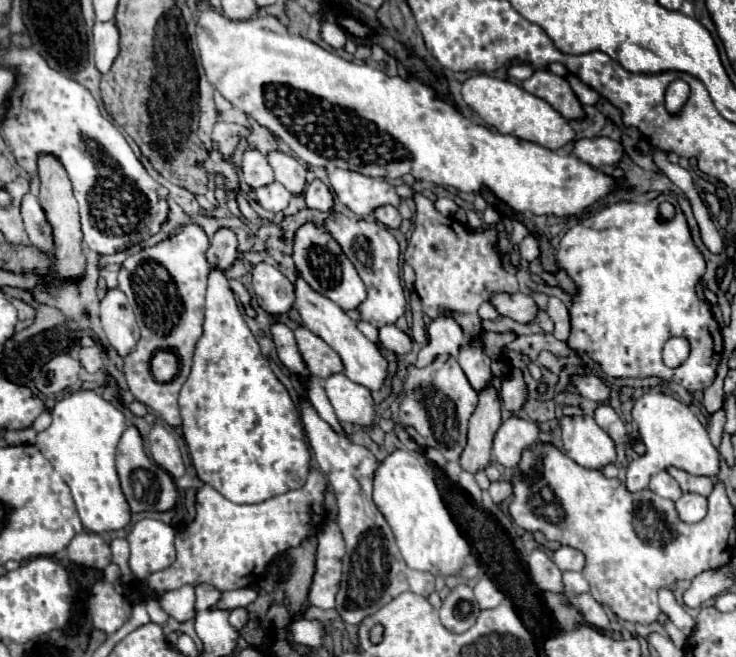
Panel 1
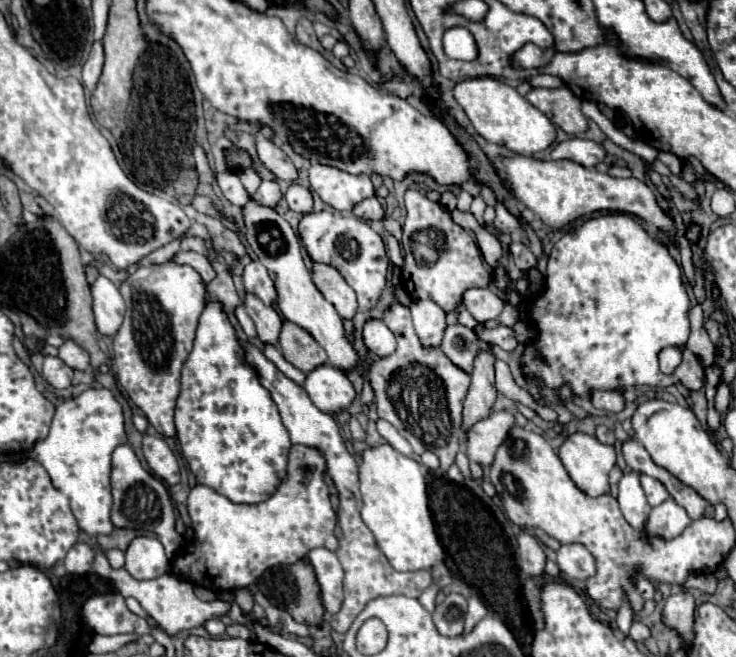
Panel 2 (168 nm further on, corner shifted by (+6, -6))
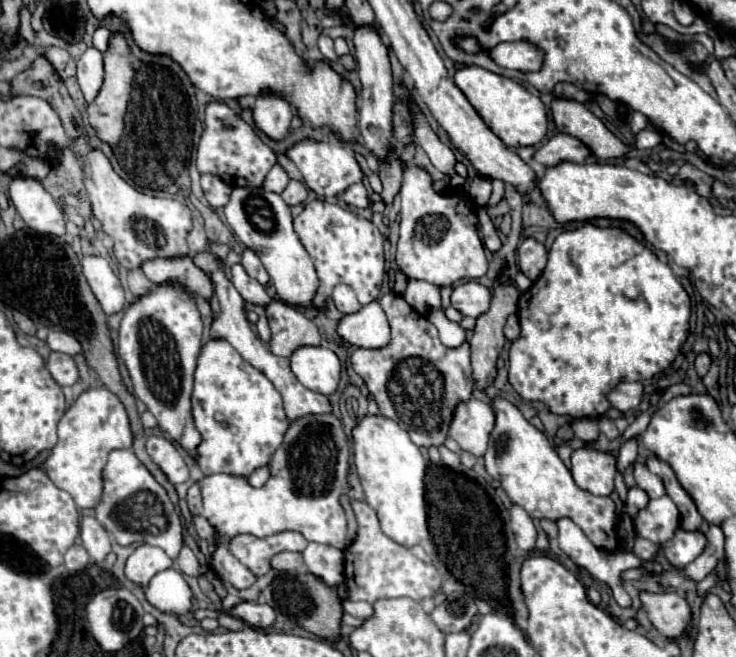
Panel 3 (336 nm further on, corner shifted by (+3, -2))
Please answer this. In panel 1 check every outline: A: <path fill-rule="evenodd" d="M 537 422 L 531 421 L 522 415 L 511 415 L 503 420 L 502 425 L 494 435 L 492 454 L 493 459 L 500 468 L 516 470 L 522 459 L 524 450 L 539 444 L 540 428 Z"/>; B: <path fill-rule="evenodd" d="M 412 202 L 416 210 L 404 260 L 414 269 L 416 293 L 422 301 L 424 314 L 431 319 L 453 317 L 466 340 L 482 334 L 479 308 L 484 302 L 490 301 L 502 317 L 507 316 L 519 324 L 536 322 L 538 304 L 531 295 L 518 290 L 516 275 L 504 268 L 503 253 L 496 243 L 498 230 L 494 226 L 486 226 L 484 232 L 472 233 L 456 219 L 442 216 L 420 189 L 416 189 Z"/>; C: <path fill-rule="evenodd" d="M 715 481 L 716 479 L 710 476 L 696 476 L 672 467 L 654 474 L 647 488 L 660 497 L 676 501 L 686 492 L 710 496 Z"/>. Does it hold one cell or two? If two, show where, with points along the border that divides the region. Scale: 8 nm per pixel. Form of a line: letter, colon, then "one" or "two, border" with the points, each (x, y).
A: one
B: two, border (518, 291), (495, 294), (490, 300)
C: two, border (667, 469), (675, 481), (683, 492)

